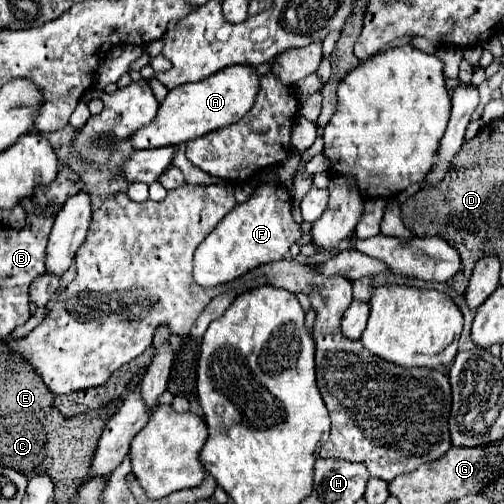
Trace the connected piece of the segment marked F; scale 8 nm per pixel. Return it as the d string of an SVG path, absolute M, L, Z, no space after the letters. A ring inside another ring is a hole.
M261 185L255 189L251 199L235 205L233 211L229 211L197 247L193 259L193 279L205 289L237 281L265 263L285 259L289 247L301 239L301 235L301 225L291 217L291 195L287 189Z

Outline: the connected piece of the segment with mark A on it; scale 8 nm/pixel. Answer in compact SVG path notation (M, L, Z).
M227 67L225 71L217 71L217 75L205 79L205 83L185 83L185 87L177 87L167 93L165 101L159 105L155 119L149 125L137 129L129 137L129 143L135 149L169 147L237 123L253 107L253 101L257 97L257 83L259 75L253 67Z

